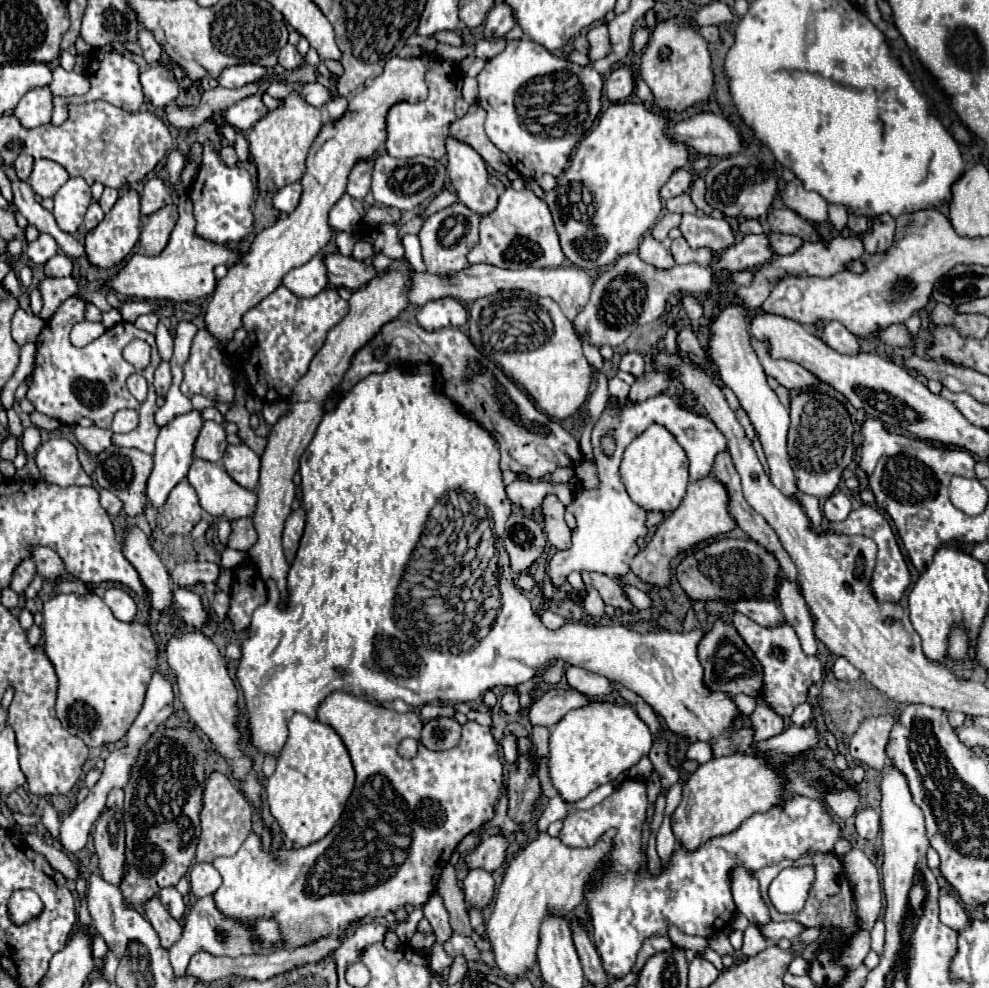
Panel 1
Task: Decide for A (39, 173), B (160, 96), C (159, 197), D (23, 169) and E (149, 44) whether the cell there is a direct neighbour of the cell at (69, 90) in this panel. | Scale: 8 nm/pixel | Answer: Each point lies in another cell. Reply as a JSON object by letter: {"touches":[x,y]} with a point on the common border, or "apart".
{"A":"apart","B":"apart","C":"apart","D":"apart","E":"apart"}

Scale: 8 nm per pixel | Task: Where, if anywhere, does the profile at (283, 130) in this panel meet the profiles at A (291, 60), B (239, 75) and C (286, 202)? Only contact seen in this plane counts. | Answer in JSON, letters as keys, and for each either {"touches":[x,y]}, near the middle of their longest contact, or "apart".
{"A":"apart","B":"apart","C":{"touches":[286,185]}}

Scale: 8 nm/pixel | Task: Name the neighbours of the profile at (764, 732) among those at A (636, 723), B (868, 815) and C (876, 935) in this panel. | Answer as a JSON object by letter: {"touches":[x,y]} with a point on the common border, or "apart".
{"A":"apart","B":"apart","C":"apart"}

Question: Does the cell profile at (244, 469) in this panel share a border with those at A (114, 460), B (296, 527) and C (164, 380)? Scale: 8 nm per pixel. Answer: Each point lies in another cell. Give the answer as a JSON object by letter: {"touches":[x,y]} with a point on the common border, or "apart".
{"A":"apart","B":"apart","C":"apart"}

